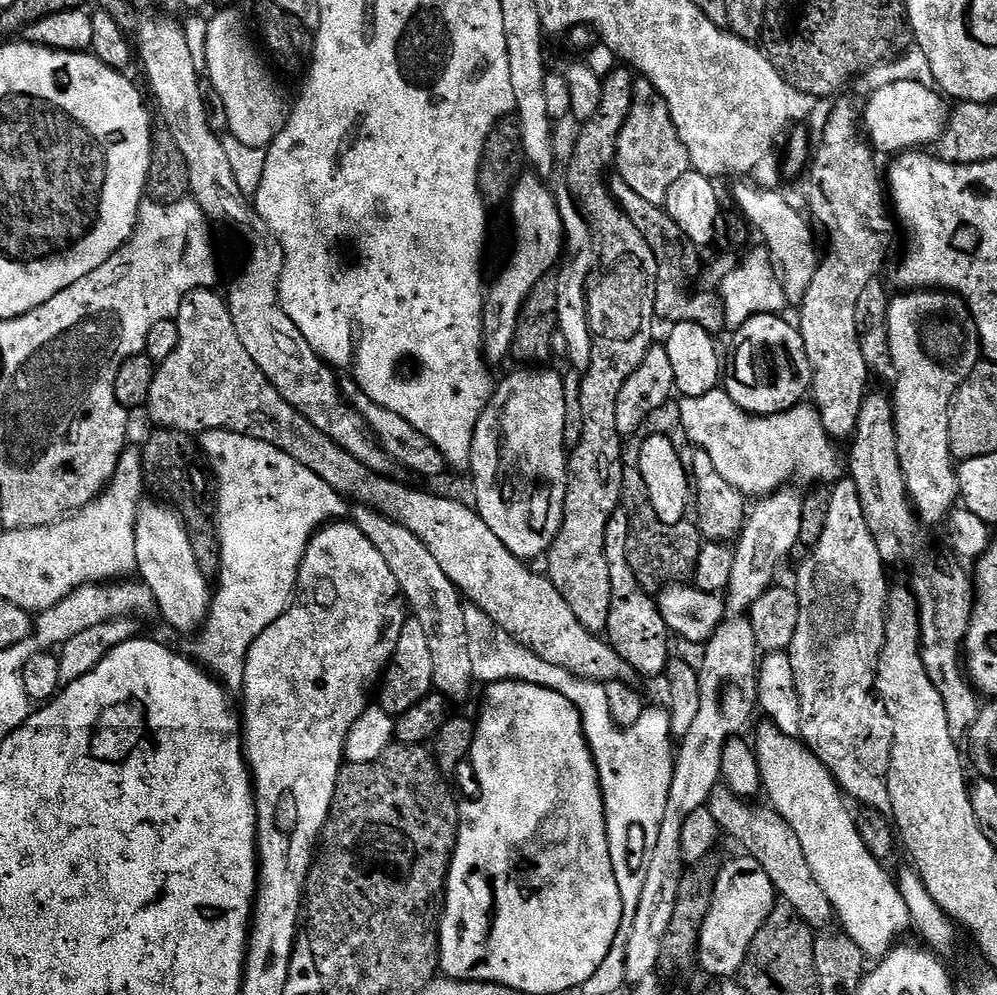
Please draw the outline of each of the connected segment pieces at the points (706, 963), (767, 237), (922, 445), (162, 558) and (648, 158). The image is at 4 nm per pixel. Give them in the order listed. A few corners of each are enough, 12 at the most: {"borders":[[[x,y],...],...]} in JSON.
{"borders":[[[751,858],[723,865],[702,922],[698,964],[744,965],[778,893]],[[738,185],[735,207],[764,235],[783,299],[814,278],[813,225],[782,193]],[[955,292],[888,301],[898,462],[917,517],[960,500],[952,401],[981,363]],[[175,507],[136,513],[136,572],[192,632],[214,596]],[[646,79],[618,138],[614,168],[661,207],[690,169],[662,94]]]}

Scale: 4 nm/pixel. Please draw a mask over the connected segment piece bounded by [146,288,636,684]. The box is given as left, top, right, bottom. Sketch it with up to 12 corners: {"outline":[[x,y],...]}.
{"outline":[[195,288],[157,429],[237,432],[406,526],[461,597],[584,680],[633,668],[471,503],[371,472],[274,390]]}

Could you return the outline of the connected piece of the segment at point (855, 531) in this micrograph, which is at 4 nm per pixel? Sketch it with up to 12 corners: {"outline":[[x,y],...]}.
{"outline":[[855,482],[794,582],[799,739],[891,817],[858,743],[890,583]]}

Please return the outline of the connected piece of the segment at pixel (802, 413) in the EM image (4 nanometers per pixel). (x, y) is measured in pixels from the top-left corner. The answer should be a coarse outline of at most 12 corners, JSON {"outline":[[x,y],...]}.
{"outline":[[723,390],[682,426],[746,498],[841,479],[811,403],[752,416]]}

